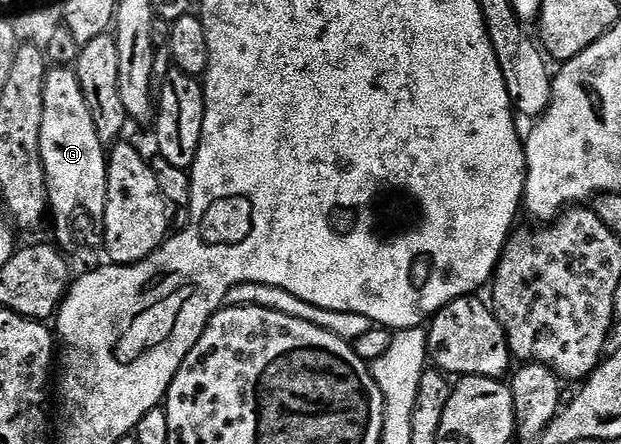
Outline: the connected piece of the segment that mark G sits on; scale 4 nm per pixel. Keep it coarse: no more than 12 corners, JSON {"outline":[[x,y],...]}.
{"outline":[[75,70],[44,82],[40,156],[65,252],[104,222],[108,155]]}

